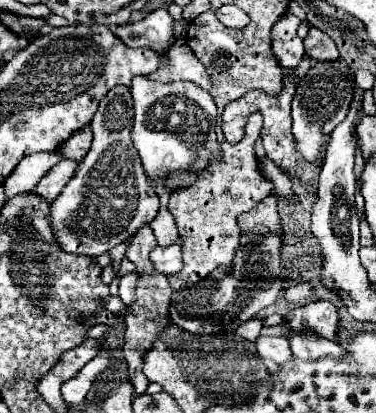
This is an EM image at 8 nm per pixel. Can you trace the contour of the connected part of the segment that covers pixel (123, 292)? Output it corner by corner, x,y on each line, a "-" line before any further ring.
131,272
131,274
123,276
121,288
119,288
119,296
121,296
121,300
123,300
127,306
133,304
133,300
135,300
135,290
137,290
137,274

